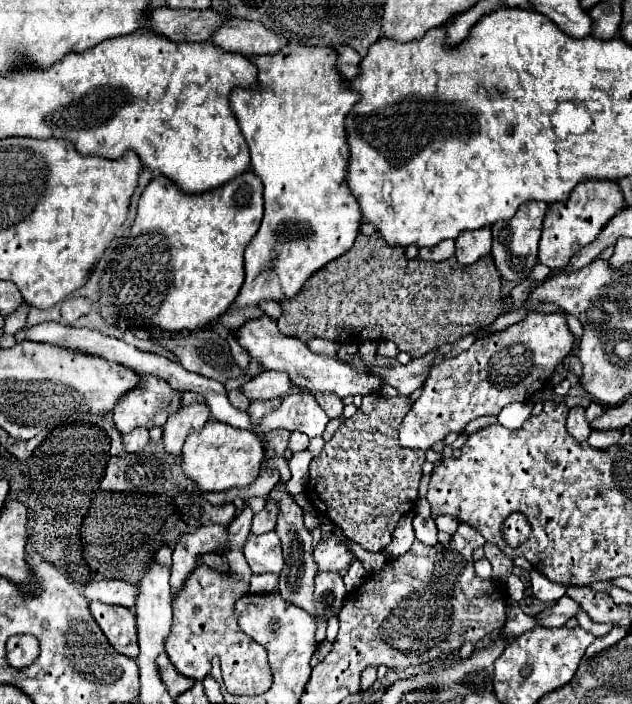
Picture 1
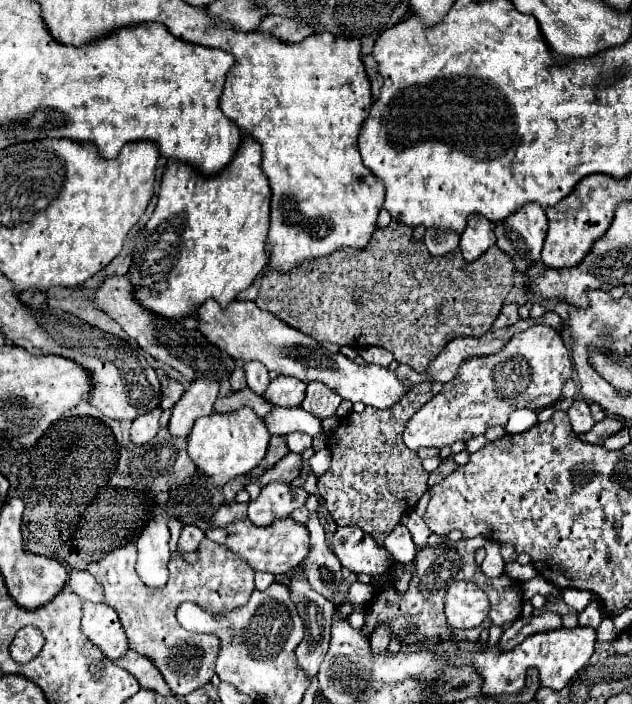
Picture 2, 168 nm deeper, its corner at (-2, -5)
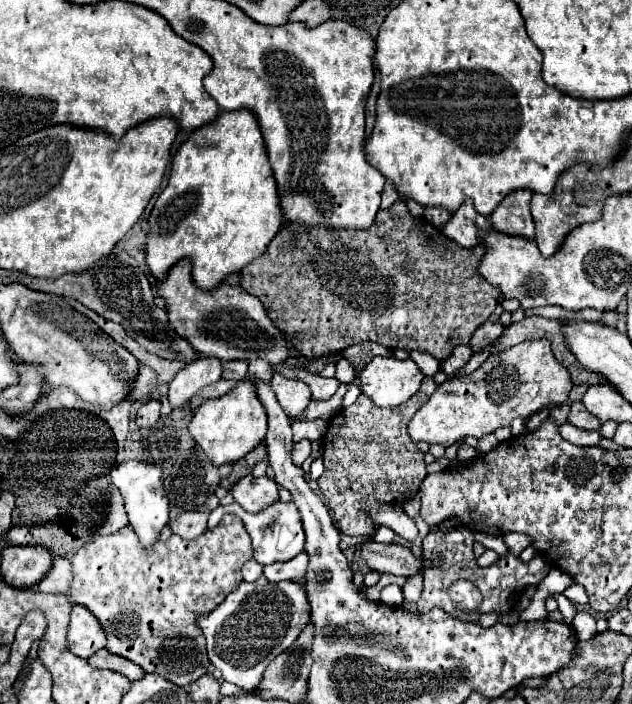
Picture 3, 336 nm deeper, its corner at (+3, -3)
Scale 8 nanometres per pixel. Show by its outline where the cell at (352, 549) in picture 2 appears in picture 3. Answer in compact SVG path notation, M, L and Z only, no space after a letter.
M367 542L361 548L363 562L379 572L379 574L395 574L395 576L413 576L421 572L423 558L417 558L411 548L401 544L377 544Z

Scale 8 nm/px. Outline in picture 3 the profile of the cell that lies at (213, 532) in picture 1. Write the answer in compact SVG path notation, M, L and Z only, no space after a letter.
M181 512L169 520L169 528L173 534L181 538L195 538L207 530L207 514L205 512Z

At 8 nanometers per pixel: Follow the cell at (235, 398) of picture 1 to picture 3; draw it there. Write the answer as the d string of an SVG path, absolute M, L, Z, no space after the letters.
M229 360L223 362L223 378L227 380L245 380L247 378L247 364L243 360Z

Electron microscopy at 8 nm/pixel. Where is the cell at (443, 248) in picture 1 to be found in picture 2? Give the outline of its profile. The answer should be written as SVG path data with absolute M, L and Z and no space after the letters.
M426 232L424 244L426 244L430 256L446 256L458 248L460 236L456 236L452 232L450 234L448 232Z

